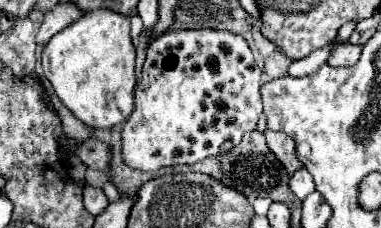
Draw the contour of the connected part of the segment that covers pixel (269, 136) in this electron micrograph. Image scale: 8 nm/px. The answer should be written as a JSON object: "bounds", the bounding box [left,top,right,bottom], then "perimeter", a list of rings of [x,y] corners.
{"bounds":[264,130,302,174],"perimeter":[[[264,130],[268,148],[276,154],[276,158],[286,166],[286,170],[290,174],[294,174],[298,168],[302,168],[302,162],[296,158],[294,152],[294,140],[292,136],[288,136],[286,132],[274,132],[274,130]]]}

